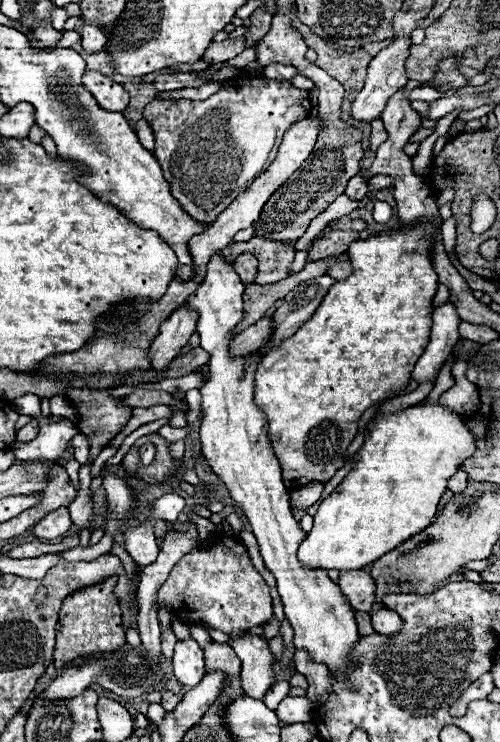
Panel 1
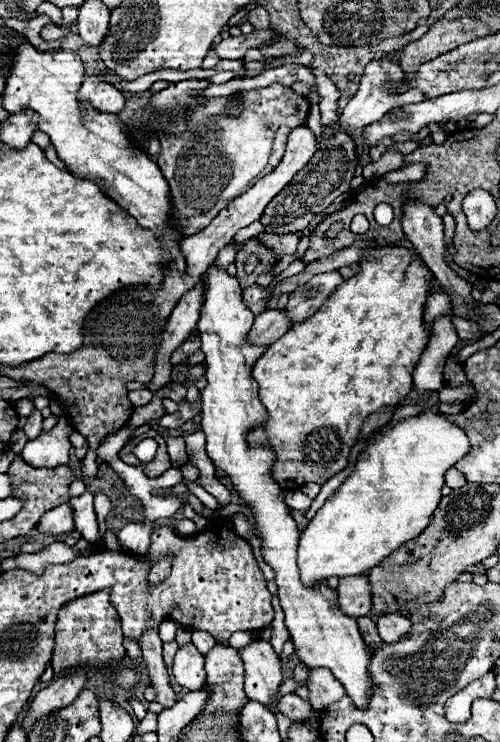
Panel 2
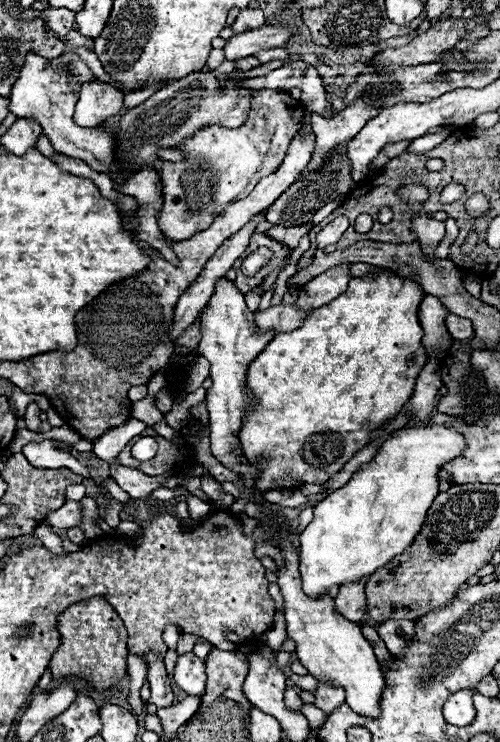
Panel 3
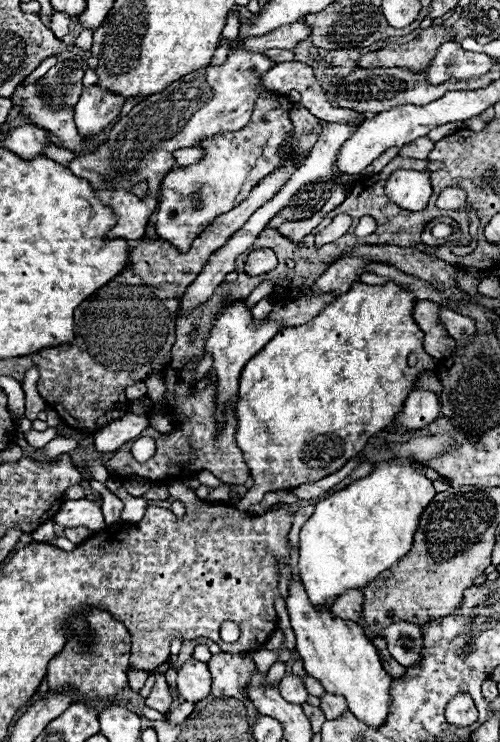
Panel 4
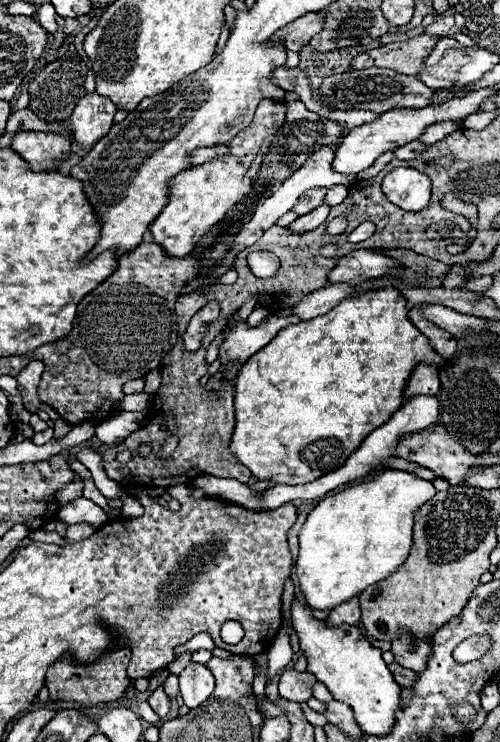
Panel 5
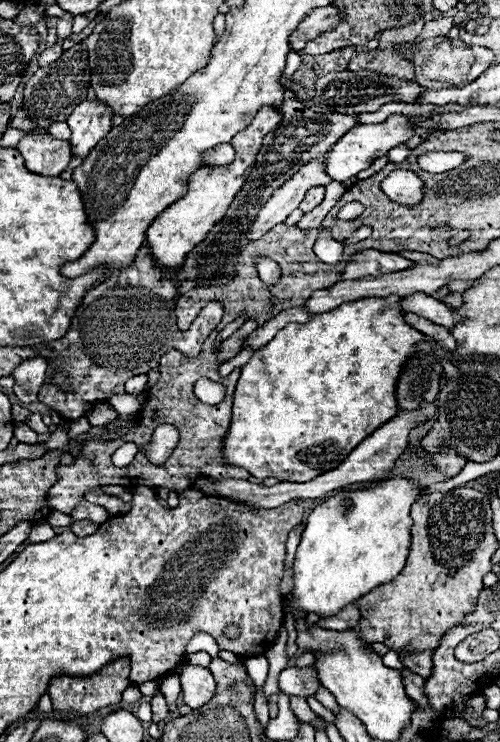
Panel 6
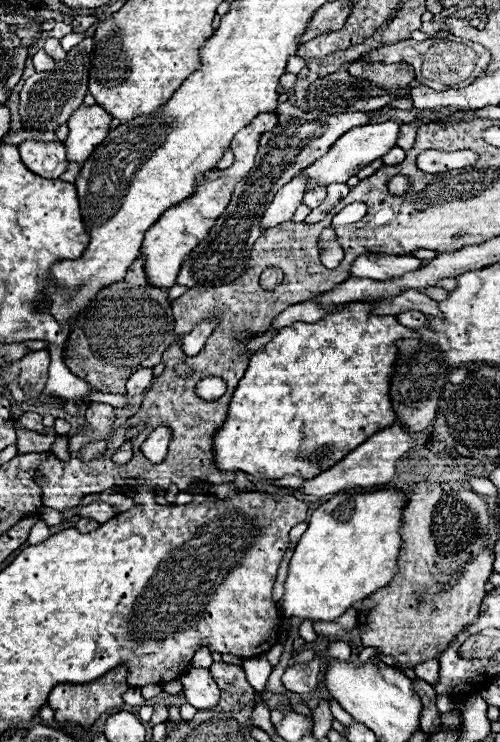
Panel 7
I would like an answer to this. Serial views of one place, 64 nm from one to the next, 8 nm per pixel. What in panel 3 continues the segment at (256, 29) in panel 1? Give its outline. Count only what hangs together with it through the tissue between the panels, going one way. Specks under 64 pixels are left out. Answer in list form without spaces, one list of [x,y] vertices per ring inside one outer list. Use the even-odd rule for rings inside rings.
[[[246,8],[236,16],[232,30],[234,30],[234,34],[240,34],[246,28],[258,28],[258,26],[264,26],[264,24],[266,24],[266,18],[264,18],[264,12],[260,12],[260,8],[256,8],[256,10]]]

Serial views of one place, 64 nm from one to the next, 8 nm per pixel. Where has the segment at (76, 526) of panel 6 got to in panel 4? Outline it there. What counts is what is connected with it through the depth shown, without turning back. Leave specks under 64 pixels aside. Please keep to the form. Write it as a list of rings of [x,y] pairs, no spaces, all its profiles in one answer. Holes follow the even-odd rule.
[[[84,526],[65,529],[65,537],[75,544],[82,543],[87,538],[89,538],[90,535],[91,535],[91,531]]]

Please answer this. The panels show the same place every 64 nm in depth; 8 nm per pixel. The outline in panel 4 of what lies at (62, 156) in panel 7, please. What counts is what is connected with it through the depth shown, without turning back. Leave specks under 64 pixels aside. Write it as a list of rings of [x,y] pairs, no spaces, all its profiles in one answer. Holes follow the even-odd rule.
[[[22,124],[12,128],[4,138],[4,148],[14,152],[16,156],[22,156],[26,160],[44,154],[44,146],[48,144],[46,132],[36,124]]]

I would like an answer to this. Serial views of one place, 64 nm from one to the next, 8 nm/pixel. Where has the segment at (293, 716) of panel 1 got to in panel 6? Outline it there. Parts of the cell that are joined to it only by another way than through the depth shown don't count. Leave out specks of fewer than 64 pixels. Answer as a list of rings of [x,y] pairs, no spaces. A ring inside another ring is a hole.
[[[286,668],[280,672],[280,692],[284,692],[286,696],[298,696],[298,698],[308,698],[312,696],[320,682],[318,682],[318,674],[314,668]]]

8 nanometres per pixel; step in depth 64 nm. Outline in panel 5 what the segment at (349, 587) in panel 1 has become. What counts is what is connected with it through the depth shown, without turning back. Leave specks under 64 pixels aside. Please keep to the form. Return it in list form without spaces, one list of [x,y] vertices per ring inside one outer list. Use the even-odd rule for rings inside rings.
[[[354,596],[354,598],[346,600],[344,604],[332,608],[326,620],[328,620],[330,626],[336,626],[336,624],[358,624],[360,622],[360,598]]]

